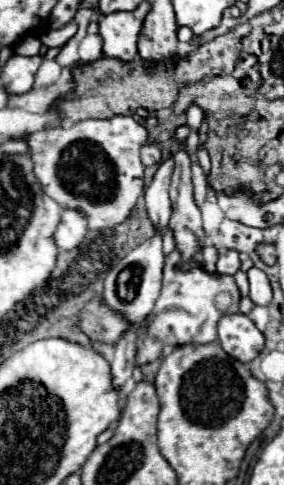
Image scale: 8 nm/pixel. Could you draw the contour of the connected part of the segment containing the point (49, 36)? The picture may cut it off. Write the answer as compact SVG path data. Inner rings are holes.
M66 23L66 25L60 27L60 29L48 29L48 31L40 37L40 41L42 41L44 45L48 45L48 47L62 47L74 33L76 33L76 25L74 25L74 23Z

